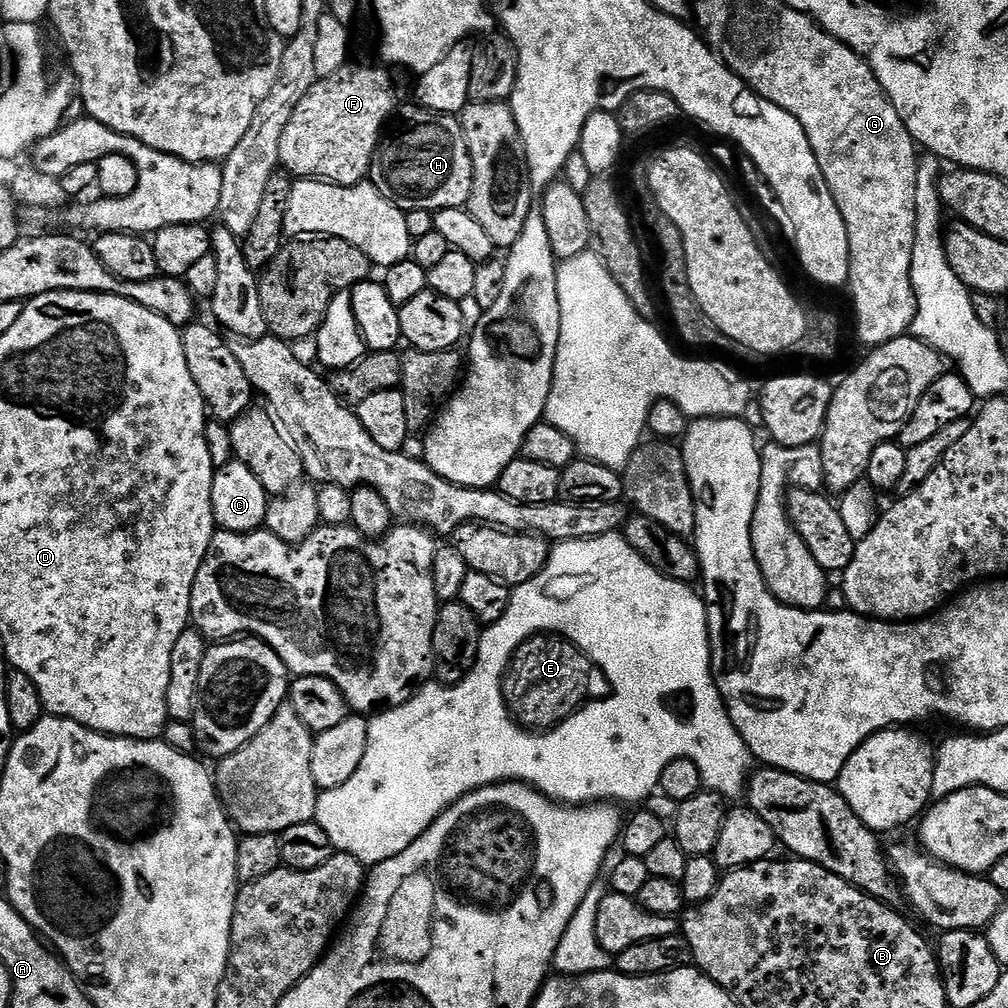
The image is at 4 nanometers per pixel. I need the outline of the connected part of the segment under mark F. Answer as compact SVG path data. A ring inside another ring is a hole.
M354 64L339 68L327 78L317 79L308 89L308 95L302 98L302 102L298 102L290 122L286 122L286 130L282 130L282 146L278 146L278 154L280 168L289 177L326 180L347 188L365 183L369 179L376 148L385 135L386 125L397 111L396 84L392 81L391 74L387 72L389 71L387 67L371 68L368 64Z

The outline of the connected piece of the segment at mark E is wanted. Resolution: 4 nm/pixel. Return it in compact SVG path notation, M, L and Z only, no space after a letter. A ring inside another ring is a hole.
M611 532L593 540L566 540L557 543L549 551L545 568L534 578L530 578L528 584L518 584L511 589L512 597L506 614L502 614L498 622L481 631L480 653L476 664L464 680L451 686L439 682L425 683L402 706L389 708L371 717L370 746L364 755L364 764L358 766L350 782L337 788L325 788L317 795L315 823L320 824L322 830L326 830L336 852L345 852L358 858L360 864L371 866L402 854L402 850L414 843L442 812L454 802L458 802L458 798L491 784L523 782L544 796L551 797L555 794L554 799L558 804L575 805L577 800L572 791L576 788L576 776L568 768L586 768L598 782L598 790L602 794L613 790L618 800L643 801L659 789L662 770L666 770L670 762L686 758L694 762L694 766L698 766L707 791L716 792L725 798L743 797L754 771L754 757L724 709L724 700L716 688L716 678L712 674L712 646L708 638L708 608L701 593L697 589L695 592L694 589L695 587L684 584L681 580L663 576L657 568L650 566L620 532ZM632 656L640 656L640 664L636 664L636 672L632 672L632 684L628 684L628 688L620 688L620 696L616 696L616 700L600 704L606 686L606 664L608 672L616 676L616 684L624 684L628 676L620 676L620 672L628 672L628 668L632 668L632 664L628 664Z

